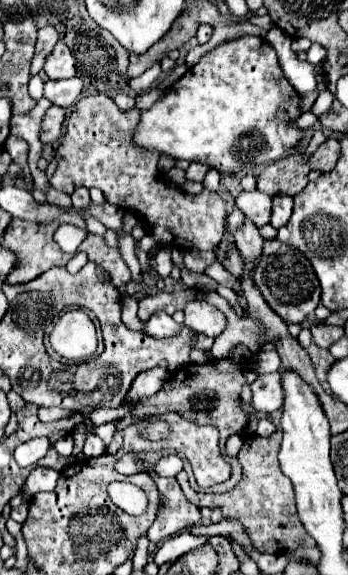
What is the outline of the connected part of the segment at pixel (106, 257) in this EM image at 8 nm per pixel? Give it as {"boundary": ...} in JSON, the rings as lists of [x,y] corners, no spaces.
{"boundary":[[[88,233],[78,251],[84,251],[88,255],[88,259],[94,261],[108,275],[108,281],[114,287],[120,287],[122,283],[130,281],[130,271],[122,259],[120,251],[108,247],[100,235]]]}

